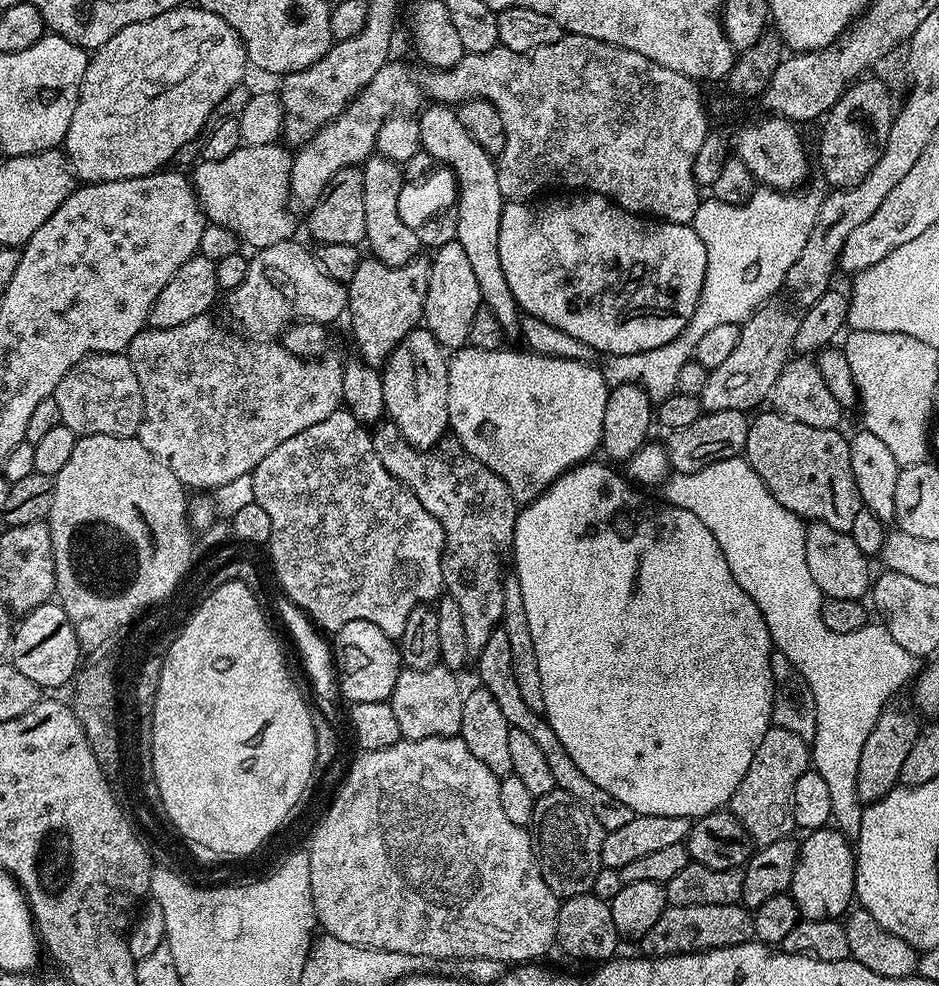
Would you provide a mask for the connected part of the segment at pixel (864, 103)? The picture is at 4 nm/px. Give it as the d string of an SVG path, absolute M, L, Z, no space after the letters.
M861 78L849 84L848 89L838 98L838 102L834 102L834 106L823 117L824 129L820 132L820 172L824 175L829 189L858 186L870 174L870 170L874 170L878 158L882 158L884 153L886 138L890 134L894 119L894 103L892 104L892 96L882 81L868 79Z

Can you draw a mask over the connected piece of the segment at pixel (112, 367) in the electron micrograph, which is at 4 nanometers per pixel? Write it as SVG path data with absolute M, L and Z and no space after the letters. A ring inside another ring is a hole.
M89 353L66 372L52 395L58 404L61 424L77 437L110 434L135 437L139 433L144 407L137 375L125 353Z

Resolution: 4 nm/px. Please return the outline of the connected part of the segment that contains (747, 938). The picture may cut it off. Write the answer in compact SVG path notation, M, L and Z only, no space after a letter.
M740 902L726 906L669 906L662 918L658 918L654 927L638 941L638 948L643 955L653 957L750 944L756 940L752 917L753 913Z

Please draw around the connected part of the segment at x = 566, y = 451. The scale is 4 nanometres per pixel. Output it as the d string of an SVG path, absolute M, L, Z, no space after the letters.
M465 346L455 353L456 357L448 360L448 426L451 435L464 449L467 450L478 462L482 462L491 472L498 474L502 482L510 490L510 494L516 500L517 505L529 504L531 500L537 498L555 482L563 472L569 472L577 464L591 461L595 452L600 448L602 438L602 417L606 414L606 398L610 391L609 381L605 373L600 372L594 365L588 364L587 359L571 360L561 356L543 356L540 352L523 350L524 352L508 352L507 347L500 348L496 352L478 350L471 346Z

